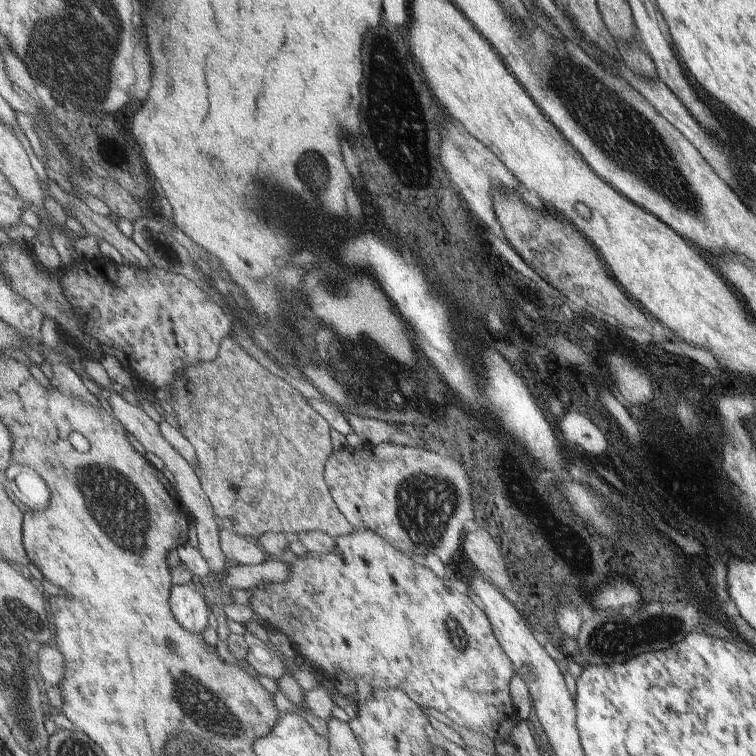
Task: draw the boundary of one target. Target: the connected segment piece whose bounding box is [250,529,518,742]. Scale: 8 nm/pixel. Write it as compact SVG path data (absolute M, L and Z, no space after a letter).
M353 530L349 535L337 537L337 549L326 554L309 551L307 555L299 556L294 564L288 564L291 568L291 575L285 581L267 583L264 581L256 588L250 589L251 608L270 626L282 633L289 639L290 643L304 659L309 659L318 666L317 677L322 678L322 674L328 679L338 678L340 670L349 674L351 678L363 678L373 689L400 689L406 693L421 708L434 708L440 714L448 716L453 724L466 727L474 732L489 734L492 739L510 742L509 734L518 720L518 712L512 700L512 690L510 682L514 676L518 676L517 669L514 668L510 655L507 655L502 644L495 635L489 616L487 616L485 604L480 603L472 592L471 584L465 582L452 574L451 576L438 576L438 572L430 571L429 567L423 567L410 559L410 555L390 544L382 535L372 532L372 530Z

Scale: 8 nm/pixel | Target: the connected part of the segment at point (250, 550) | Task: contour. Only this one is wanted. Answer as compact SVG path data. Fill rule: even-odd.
M223 530L223 549L231 565L261 565L266 562L264 548L253 538L243 537L237 531Z

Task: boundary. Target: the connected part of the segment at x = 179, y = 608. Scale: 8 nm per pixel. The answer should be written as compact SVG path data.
M190 582L175 585L172 594L173 611L190 632L202 635L210 628L211 607L206 604L204 595Z

